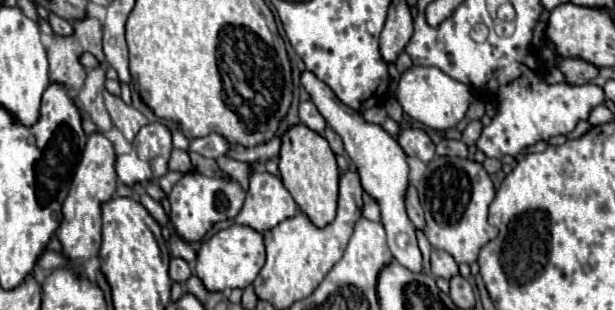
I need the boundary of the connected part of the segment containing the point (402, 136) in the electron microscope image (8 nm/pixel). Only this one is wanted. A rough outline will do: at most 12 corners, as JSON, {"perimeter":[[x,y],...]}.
{"perimeter":[[401,129],[395,139],[409,157],[429,163],[435,145],[421,129]]}

